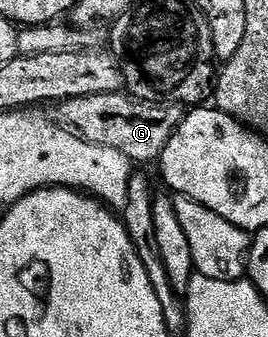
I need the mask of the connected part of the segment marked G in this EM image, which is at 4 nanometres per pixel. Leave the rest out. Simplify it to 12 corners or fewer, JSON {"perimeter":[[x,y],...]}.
{"perimeter":[[129,93],[57,104],[56,122],[131,164],[161,160],[177,103]]}

